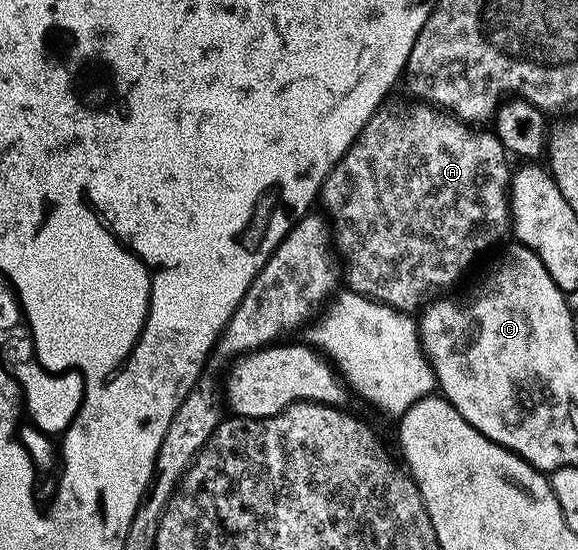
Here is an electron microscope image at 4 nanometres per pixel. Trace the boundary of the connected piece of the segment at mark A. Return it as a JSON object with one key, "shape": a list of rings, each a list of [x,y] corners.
{"shape":[[[410,101],[404,106],[384,104],[375,111],[374,116],[367,121],[365,128],[347,149],[345,156],[328,172],[321,191],[321,206],[323,202],[324,208],[327,209],[326,217],[333,231],[334,245],[341,258],[341,253],[343,253],[342,261],[345,265],[342,267],[341,274],[345,279],[346,289],[366,295],[368,298],[375,299],[376,302],[383,302],[402,312],[411,312],[414,306],[422,307],[432,297],[431,290],[446,291],[443,289],[453,285],[470,268],[471,261],[478,254],[483,254],[490,246],[497,245],[502,240],[503,233],[508,233],[509,183],[513,173],[512,167],[507,167],[507,161],[509,161],[507,151],[504,150],[501,140],[496,138],[490,129],[476,128],[464,122],[463,119],[455,117],[454,114],[444,112],[426,101]]]}

